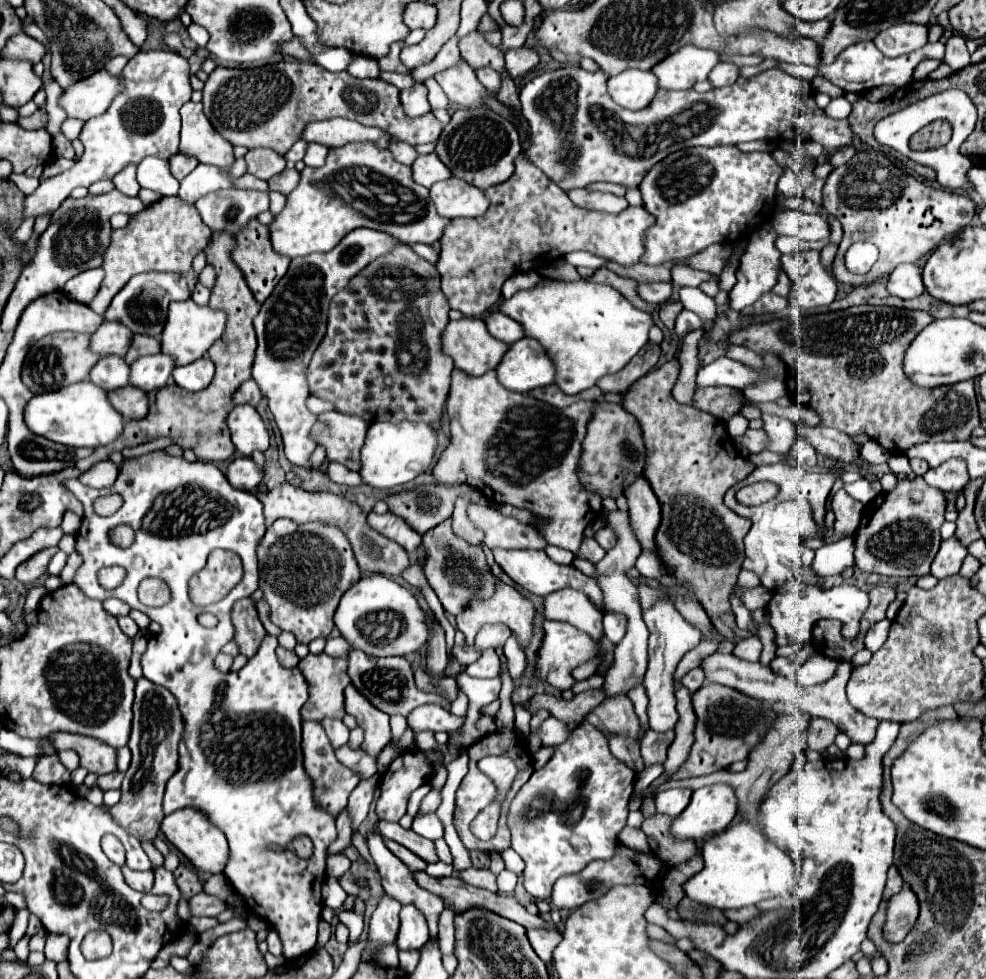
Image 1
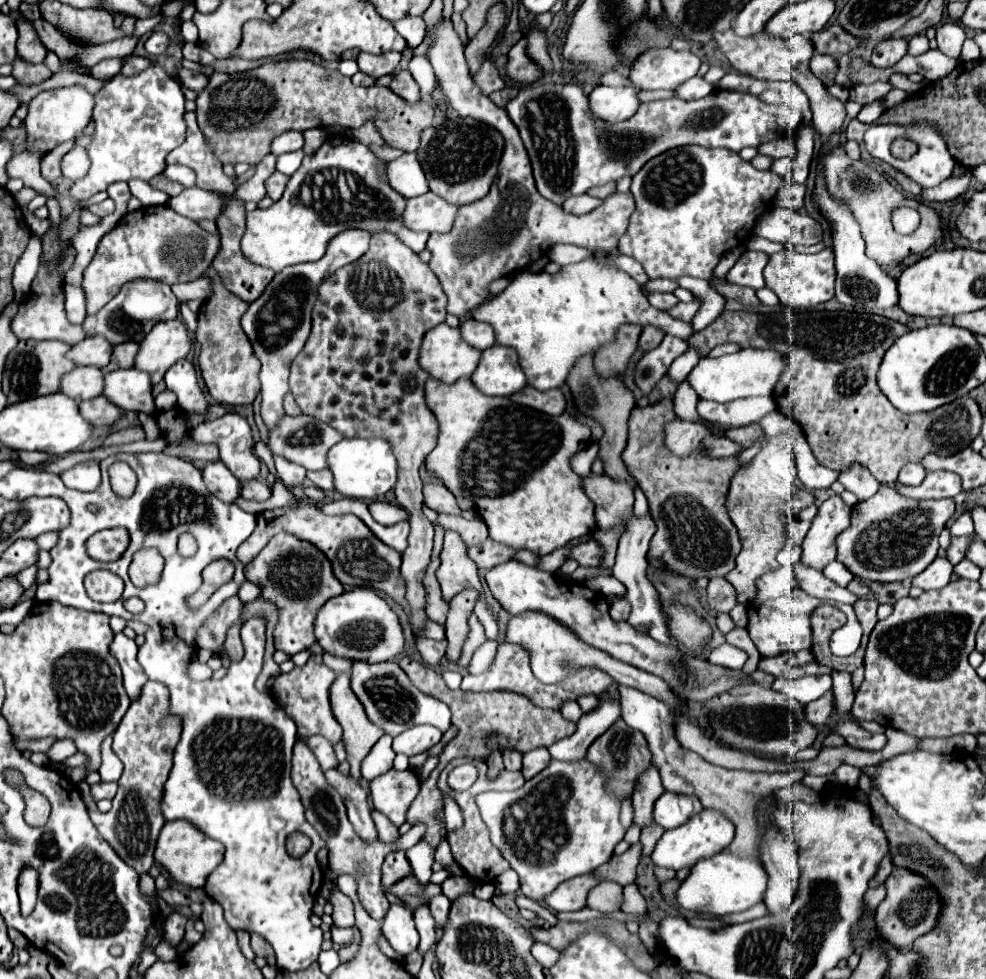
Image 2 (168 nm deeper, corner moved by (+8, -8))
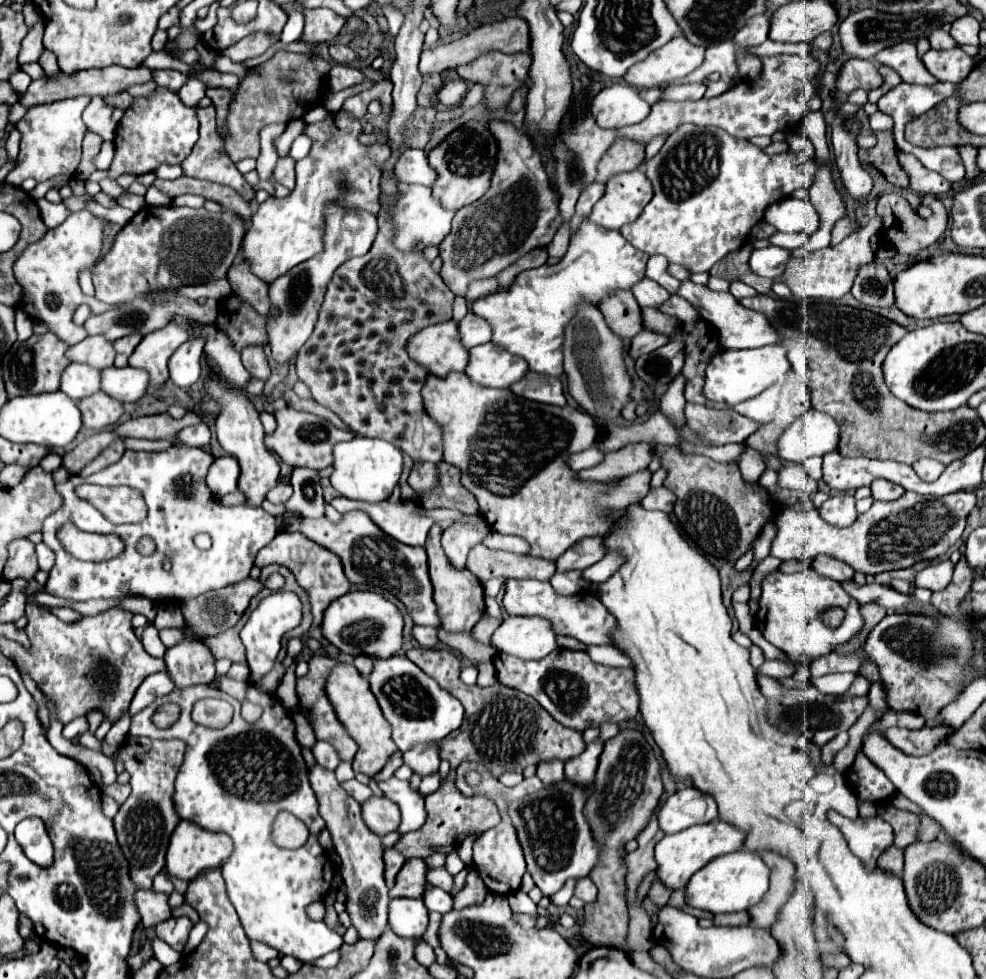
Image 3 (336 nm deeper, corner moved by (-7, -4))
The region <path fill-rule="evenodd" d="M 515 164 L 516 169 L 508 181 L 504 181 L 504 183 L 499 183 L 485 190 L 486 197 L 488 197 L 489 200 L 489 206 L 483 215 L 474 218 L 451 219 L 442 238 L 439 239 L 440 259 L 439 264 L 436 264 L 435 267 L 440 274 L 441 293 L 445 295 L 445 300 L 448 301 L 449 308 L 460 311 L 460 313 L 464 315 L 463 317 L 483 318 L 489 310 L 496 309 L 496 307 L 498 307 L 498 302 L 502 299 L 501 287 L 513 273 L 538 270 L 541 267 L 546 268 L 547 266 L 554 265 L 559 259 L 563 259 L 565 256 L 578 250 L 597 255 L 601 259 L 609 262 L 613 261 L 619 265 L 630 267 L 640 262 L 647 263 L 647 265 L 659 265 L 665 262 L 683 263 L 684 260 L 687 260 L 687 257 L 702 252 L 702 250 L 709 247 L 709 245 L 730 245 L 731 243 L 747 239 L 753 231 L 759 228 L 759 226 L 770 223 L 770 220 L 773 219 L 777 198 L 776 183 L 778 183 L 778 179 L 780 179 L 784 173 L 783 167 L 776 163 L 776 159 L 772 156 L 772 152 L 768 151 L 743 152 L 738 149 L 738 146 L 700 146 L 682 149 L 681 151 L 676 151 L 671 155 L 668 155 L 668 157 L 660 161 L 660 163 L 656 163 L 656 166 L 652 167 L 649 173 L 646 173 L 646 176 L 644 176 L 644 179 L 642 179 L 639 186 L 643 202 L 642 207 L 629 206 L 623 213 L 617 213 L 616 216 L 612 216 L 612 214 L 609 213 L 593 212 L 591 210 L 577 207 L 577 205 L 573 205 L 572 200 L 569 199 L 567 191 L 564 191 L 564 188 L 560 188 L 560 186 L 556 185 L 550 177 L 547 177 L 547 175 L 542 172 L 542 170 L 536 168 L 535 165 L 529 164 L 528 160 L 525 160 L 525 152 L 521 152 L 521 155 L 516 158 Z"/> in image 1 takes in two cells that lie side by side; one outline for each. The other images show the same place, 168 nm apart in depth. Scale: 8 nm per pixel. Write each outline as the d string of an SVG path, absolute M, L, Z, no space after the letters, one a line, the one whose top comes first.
M738 146L692 147L668 155L668 157L660 161L660 163L656 163L656 166L652 167L649 173L646 173L646 176L644 176L644 179L642 179L639 186L644 209L645 211L648 211L648 213L652 214L656 221L656 224L653 224L653 226L648 229L644 238L645 253L643 256L643 263L647 263L647 265L659 265L665 262L683 263L684 260L687 260L687 257L702 252L702 250L709 247L709 245L730 245L731 243L749 238L753 231L757 230L759 226L770 223L770 220L773 219L777 198L776 183L778 183L778 179L782 177L783 173L783 167L776 163L776 159L772 156L772 152L743 152L738 149Z
M521 152L515 164L516 169L508 181L485 190L489 206L483 215L451 219L439 239L440 259L435 267L440 274L441 293L445 295L449 308L460 311L463 317L483 318L489 310L496 309L502 299L501 287L513 273L546 268L578 250L626 267L643 262L645 235L648 229L656 224L655 217L645 211L644 206L629 206L616 216L577 207L572 204L564 188L560 188L542 170L525 160L525 152Z

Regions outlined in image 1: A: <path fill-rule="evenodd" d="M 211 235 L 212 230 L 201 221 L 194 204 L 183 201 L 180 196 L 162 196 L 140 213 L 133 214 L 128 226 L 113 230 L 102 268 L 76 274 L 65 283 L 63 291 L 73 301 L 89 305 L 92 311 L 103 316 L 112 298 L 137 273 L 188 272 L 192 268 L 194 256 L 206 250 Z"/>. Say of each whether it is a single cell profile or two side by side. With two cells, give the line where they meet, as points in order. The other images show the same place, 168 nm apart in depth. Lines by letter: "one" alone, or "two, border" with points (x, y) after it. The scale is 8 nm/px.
A: two, border (103, 268), (103, 278), (97, 293), (89, 304)

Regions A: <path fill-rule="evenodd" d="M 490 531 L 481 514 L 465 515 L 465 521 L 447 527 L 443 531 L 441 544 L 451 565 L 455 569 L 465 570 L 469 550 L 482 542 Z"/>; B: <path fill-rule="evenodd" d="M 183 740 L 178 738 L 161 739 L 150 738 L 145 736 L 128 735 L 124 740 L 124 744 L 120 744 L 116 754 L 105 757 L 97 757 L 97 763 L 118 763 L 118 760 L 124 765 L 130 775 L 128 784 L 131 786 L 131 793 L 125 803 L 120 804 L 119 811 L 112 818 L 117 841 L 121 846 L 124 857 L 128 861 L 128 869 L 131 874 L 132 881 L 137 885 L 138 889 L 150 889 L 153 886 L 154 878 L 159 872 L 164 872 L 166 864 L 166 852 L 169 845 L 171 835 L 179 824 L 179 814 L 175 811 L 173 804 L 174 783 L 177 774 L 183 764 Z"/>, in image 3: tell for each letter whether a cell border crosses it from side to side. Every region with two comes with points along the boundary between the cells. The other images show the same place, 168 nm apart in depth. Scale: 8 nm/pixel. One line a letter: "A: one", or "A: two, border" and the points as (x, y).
A: one
B: one

